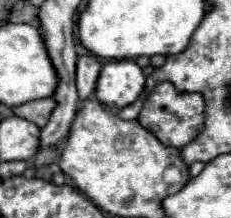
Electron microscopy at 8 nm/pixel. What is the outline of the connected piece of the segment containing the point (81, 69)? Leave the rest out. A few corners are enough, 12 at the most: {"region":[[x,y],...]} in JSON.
{"region":[[95,55],[77,59],[81,101],[93,97],[101,63]]}

